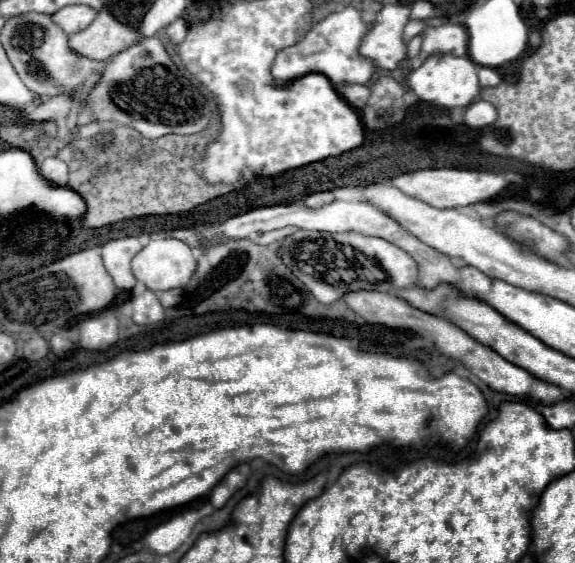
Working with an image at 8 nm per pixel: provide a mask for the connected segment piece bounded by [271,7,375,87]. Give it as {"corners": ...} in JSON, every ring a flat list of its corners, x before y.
{"corners":[[345,7,343,11,327,15,323,21,315,23,315,27,299,43,283,49,277,55,275,65,271,69,273,77,277,81,289,81,303,77,305,73,323,73,335,87,341,83,367,85,375,73,373,61,367,61,359,53,359,45,367,35,367,29,371,29,371,23,365,23,361,19,359,9,355,7]]}

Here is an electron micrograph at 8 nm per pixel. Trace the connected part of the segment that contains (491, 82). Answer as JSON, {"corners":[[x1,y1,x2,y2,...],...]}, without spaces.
{"corners":[[479,67,479,83,481,83,481,87,495,87,501,83,501,75,497,69]]}

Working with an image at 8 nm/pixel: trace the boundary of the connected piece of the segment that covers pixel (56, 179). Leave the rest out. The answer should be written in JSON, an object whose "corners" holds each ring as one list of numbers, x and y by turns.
{"corners":[[49,157,43,161,43,165,39,165,39,173,45,179,49,179,53,185,67,185,69,167,65,161,61,161,57,157]]}

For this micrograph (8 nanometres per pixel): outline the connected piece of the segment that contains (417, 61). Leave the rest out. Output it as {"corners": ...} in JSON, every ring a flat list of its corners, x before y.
{"corners":[[443,23,439,27,427,27,423,33,423,45,421,51,415,59,409,59,409,65,413,69,417,69,427,57,431,55,443,55,443,53,451,53,451,55,467,55,467,31,463,25,455,25,455,23]]}

